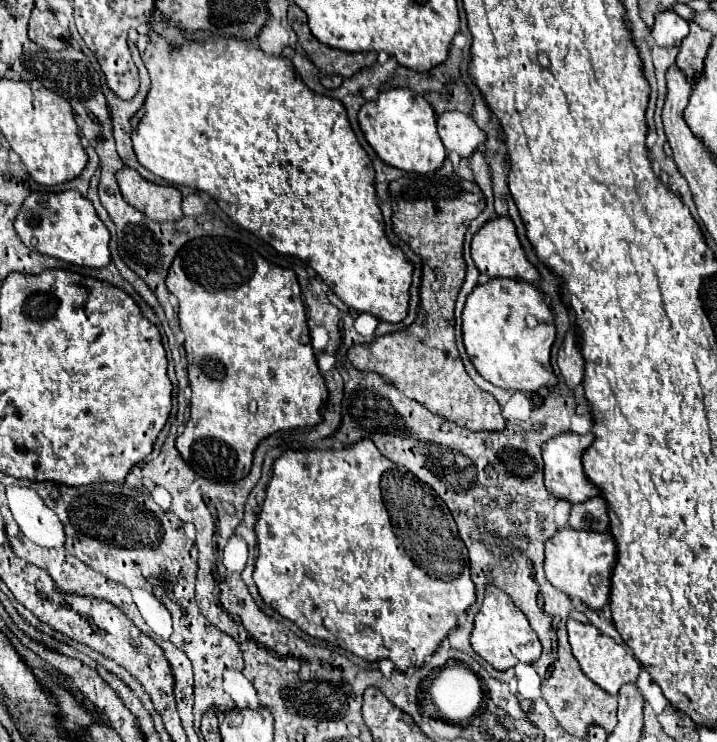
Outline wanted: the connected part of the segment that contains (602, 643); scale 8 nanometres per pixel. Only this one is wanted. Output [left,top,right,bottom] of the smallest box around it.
[568,618,640,696]

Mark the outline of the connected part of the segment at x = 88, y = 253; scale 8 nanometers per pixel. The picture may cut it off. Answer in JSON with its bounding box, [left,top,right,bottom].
[14,192,110,268]

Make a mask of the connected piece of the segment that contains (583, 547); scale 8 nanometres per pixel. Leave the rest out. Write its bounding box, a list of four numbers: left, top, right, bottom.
[546,528,618,610]

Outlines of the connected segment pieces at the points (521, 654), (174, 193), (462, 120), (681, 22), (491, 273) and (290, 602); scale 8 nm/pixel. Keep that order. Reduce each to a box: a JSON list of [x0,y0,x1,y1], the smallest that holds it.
[[470,586,542,670],[116,168,182,222],[438,112,486,158],[652,10,688,46],[472,216,540,282],[254,440,476,672]]

